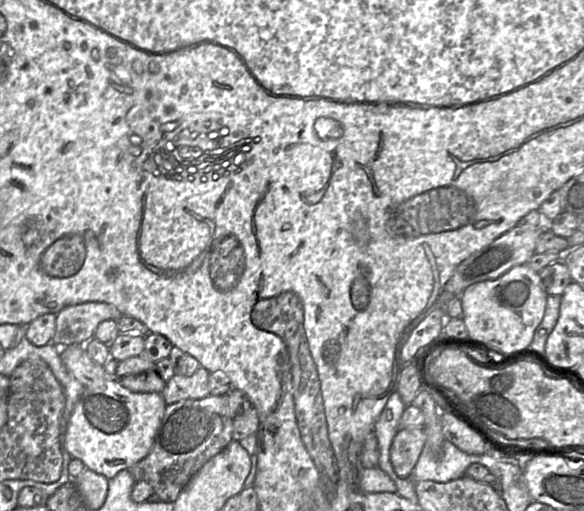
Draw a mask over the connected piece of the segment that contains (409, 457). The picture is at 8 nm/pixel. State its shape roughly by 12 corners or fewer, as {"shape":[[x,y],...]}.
{"shape":[[423,427],[400,429],[390,460],[400,478],[411,473],[426,443]]}

